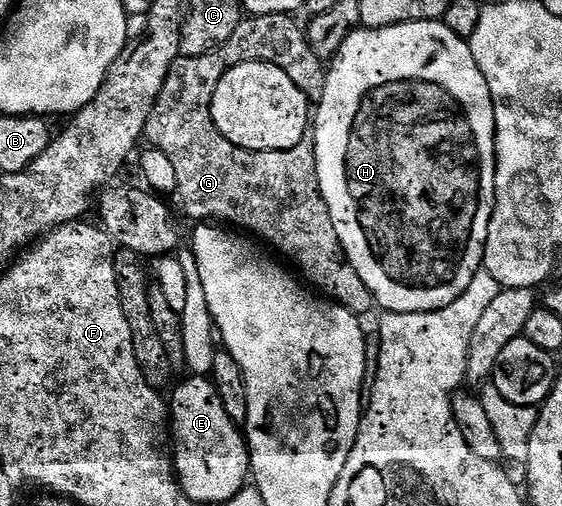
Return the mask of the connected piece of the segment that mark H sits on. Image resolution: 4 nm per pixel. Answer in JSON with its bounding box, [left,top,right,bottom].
[313,20,495,314]

